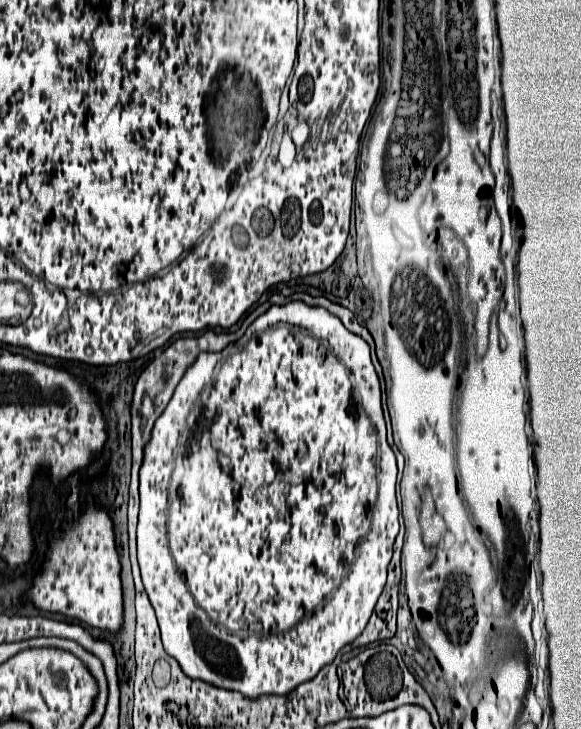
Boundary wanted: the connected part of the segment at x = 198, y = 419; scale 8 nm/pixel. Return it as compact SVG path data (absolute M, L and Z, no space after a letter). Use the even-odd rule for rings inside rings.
M292 300L292 302L282 304L282 306L274 304L248 326L248 330L240 340L236 340L234 344L224 348L224 352L200 352L198 354L198 358L188 366L186 374L178 382L174 396L168 402L166 410L154 422L152 436L150 436L148 444L144 446L144 460L142 460L142 468L140 468L140 510L136 530L137 559L140 572L142 572L142 584L144 584L148 598L150 598L150 604L156 612L156 618L158 618L158 624L162 630L164 650L180 664L182 672L188 678L202 680L202 682L212 684L216 688L236 690L250 700L256 700L264 694L286 696L292 690L296 690L300 684L312 680L326 664L330 664L336 658L336 654L346 644L352 644L362 634L362 630L366 628L366 624L374 612L374 606L376 606L376 602L384 590L386 568L392 560L392 546L394 546L394 540L396 540L400 529L400 510L396 498L398 468L396 456L392 451L387 442L386 422L382 416L382 408L380 408L380 382L378 382L378 376L376 376L372 360L370 360L370 346L358 334L348 332L344 328L344 324L334 314L326 312L322 306L308 306L302 300ZM366 532L368 532L366 542L360 546L358 558L352 562L352 552L356 552L356 544L360 544L360 536L364 536Z

